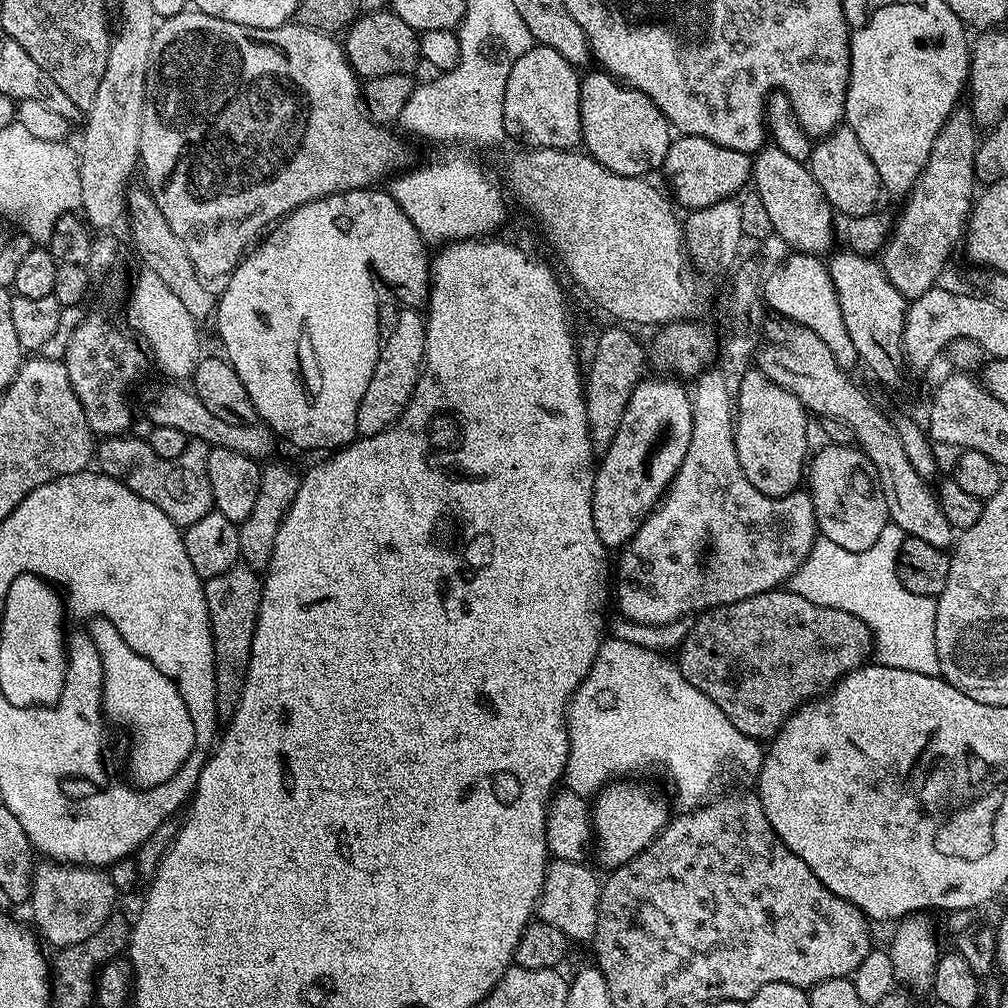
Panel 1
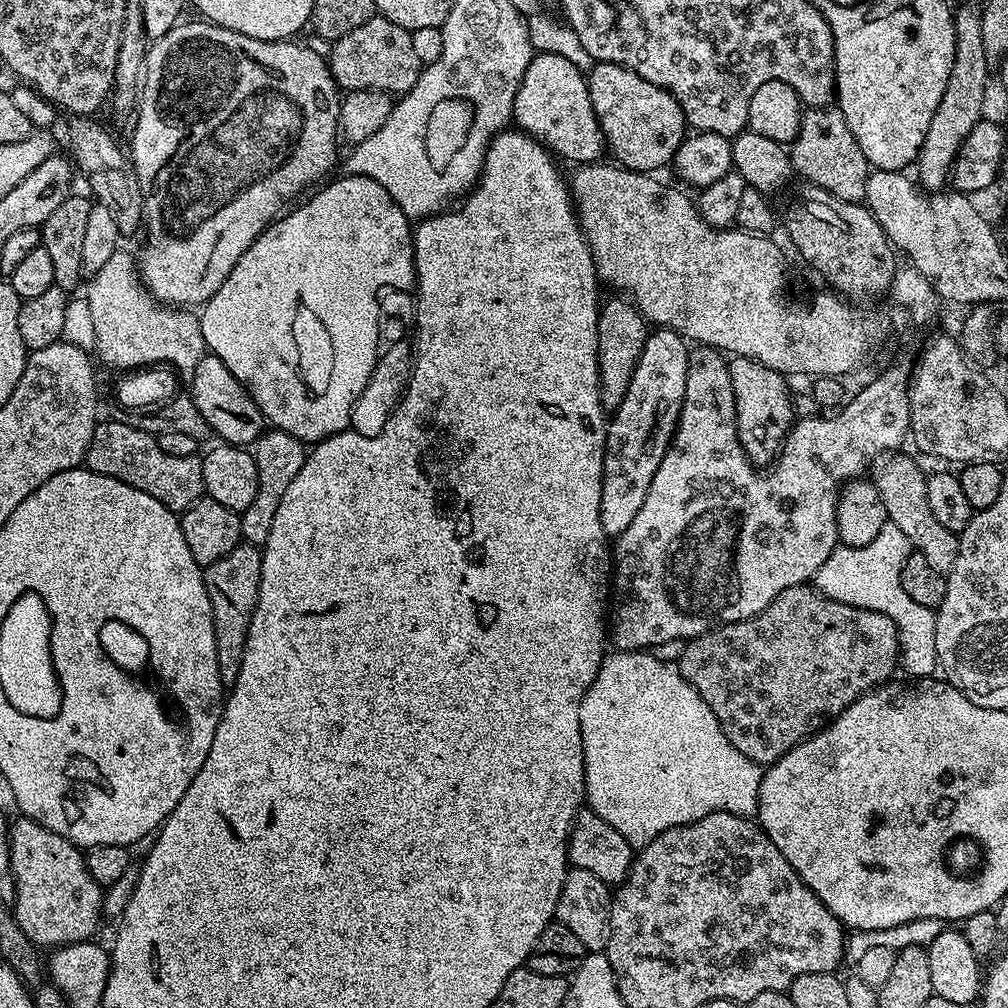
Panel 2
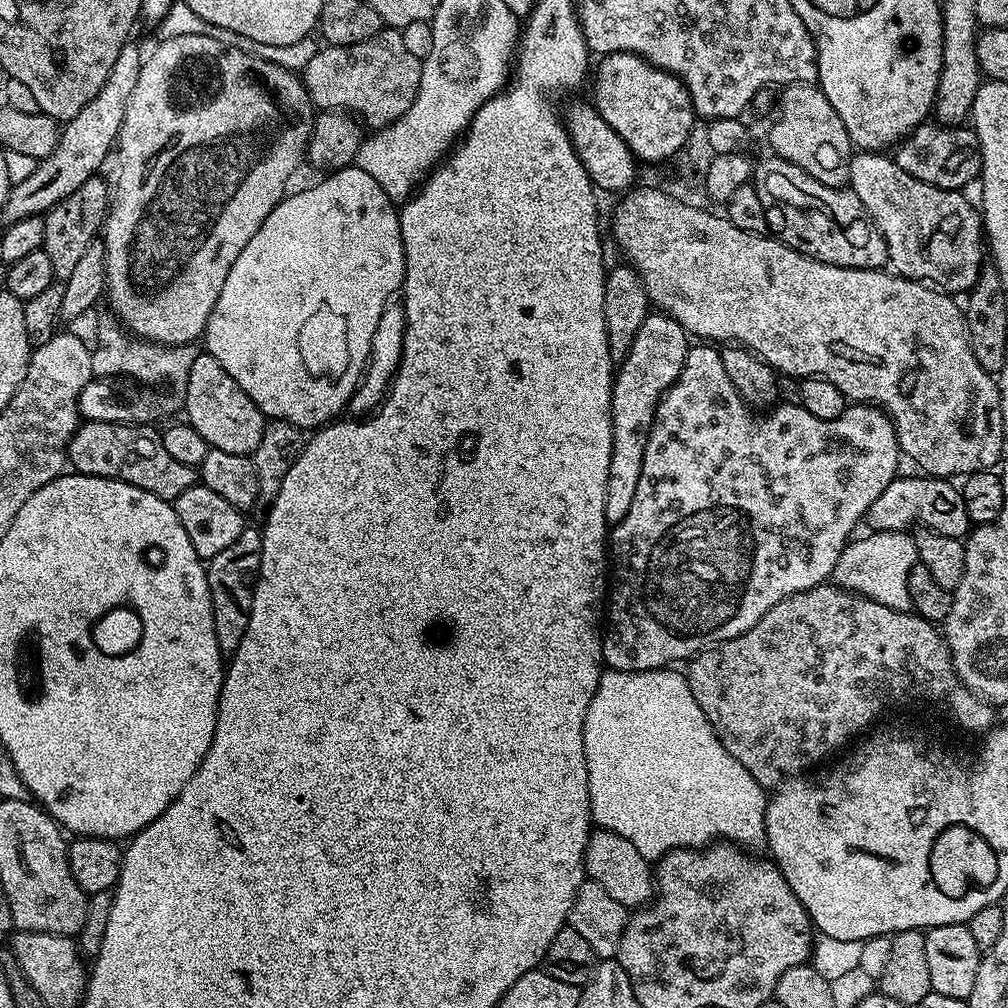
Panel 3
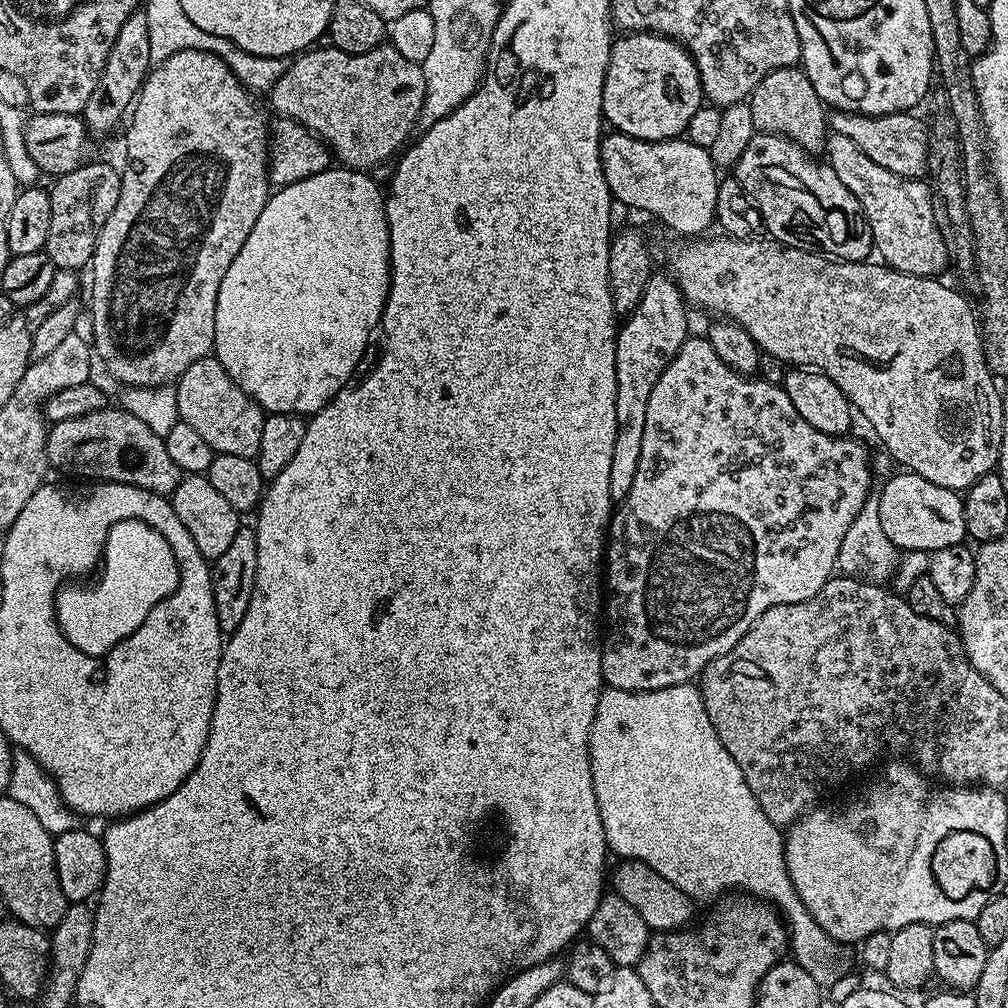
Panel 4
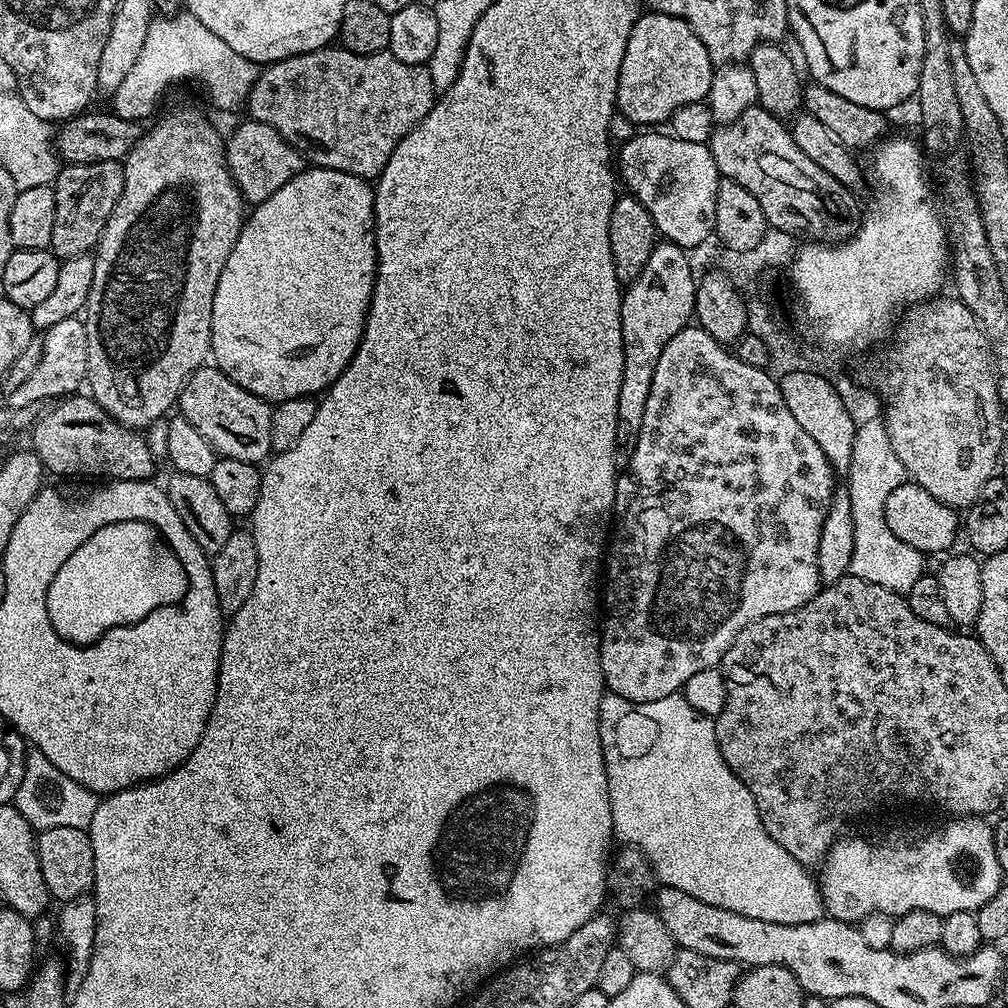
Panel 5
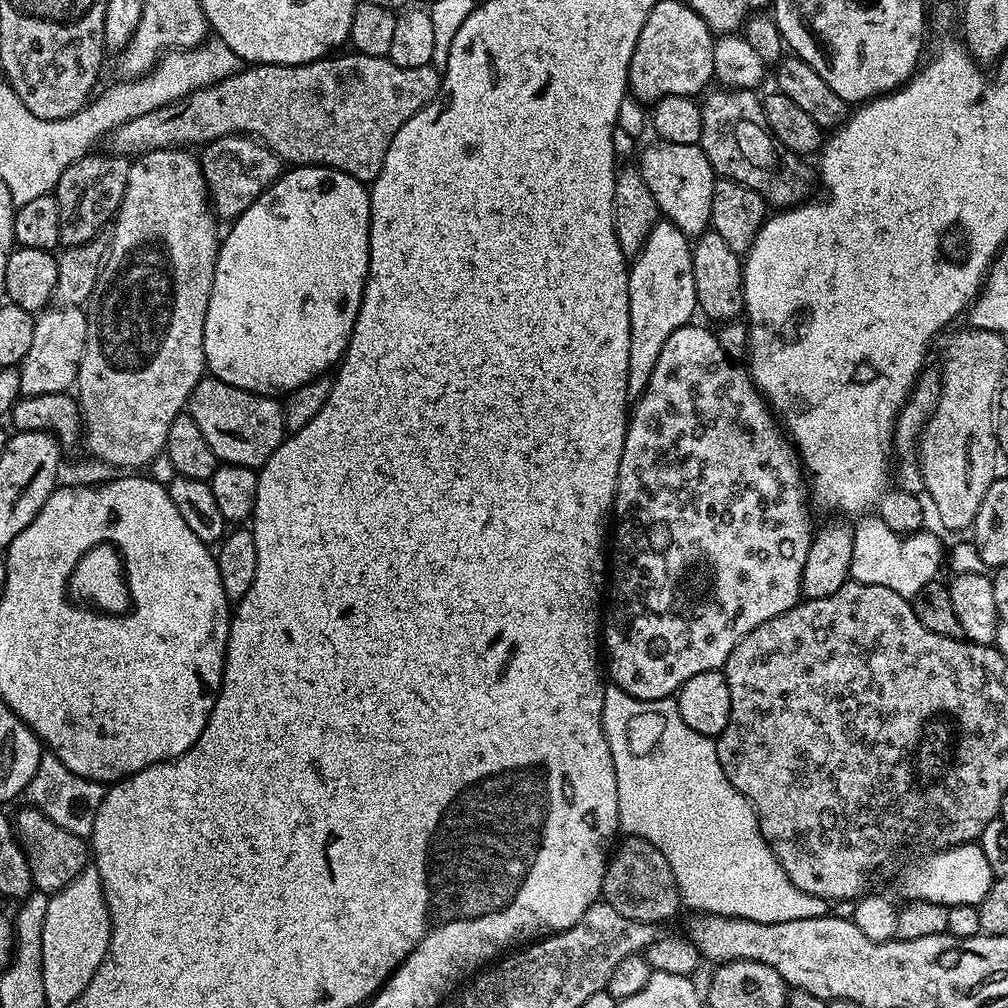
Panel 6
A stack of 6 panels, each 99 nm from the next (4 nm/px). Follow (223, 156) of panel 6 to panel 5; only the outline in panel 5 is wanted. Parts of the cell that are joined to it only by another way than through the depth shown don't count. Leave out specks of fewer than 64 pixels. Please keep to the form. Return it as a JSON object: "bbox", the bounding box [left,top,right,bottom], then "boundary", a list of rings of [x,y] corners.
{"bbox":[226,118,306,206],"boundary":[[[251,118],[245,121],[245,124],[240,124],[233,130],[232,137],[227,137],[226,155],[245,201],[255,206],[266,202],[274,190],[286,186],[290,178],[304,171],[306,161],[294,145],[282,139],[274,126],[266,126]]]}

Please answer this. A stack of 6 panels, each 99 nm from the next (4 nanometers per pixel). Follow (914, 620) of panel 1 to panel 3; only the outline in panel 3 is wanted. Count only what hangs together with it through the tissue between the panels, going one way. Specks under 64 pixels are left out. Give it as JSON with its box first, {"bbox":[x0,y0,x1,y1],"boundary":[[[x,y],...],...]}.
{"bbox":[831,530,918,612],"boundary":[[[904,530],[869,531],[867,535],[861,540],[853,539],[842,550],[831,579],[850,592],[859,592],[862,596],[869,596],[874,602],[882,602],[882,606],[890,606],[899,612],[911,612],[912,599],[908,589],[908,575],[918,562],[915,539]]]}

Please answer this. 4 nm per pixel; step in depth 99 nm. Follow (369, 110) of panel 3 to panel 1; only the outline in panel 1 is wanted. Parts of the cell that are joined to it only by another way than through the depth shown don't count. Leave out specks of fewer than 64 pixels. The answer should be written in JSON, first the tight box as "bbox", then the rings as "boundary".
{"bbox":[342,10,420,78],"boundary":[[[391,10],[384,12],[368,12],[352,21],[343,37],[342,47],[348,55],[348,61],[357,77],[371,78],[382,74],[415,73],[420,59],[420,37],[413,28],[406,26],[402,18],[398,18]]]}

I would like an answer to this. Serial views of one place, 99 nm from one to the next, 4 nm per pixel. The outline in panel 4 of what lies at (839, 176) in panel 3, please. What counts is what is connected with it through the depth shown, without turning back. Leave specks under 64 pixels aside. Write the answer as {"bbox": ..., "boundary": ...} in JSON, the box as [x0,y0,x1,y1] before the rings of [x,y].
{"bbox":[746,67,830,154],"boundary":[[[803,67],[779,68],[766,74],[766,78],[758,82],[758,86],[746,102],[750,106],[750,114],[757,133],[787,136],[809,154],[820,154],[825,151],[830,131],[829,113],[826,111],[824,101],[818,98],[818,90],[814,90]]]}

